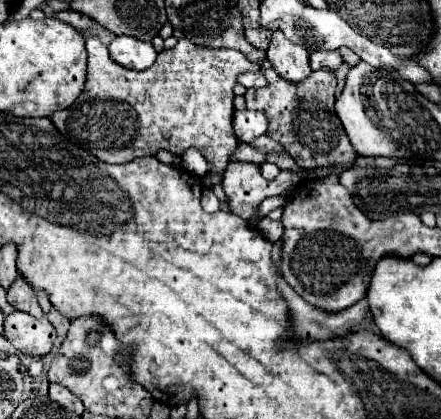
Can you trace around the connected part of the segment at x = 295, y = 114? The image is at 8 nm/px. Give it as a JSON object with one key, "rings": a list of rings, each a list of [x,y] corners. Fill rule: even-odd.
{"rings":[[[320,69],[300,83],[278,79],[276,83],[260,89],[246,89],[244,99],[246,109],[262,109],[272,119],[272,131],[268,131],[268,135],[274,141],[280,141],[296,163],[304,169],[314,169],[330,163],[346,165],[348,161],[356,159],[356,151],[352,149],[344,127],[334,111],[334,91],[334,73]]]}

